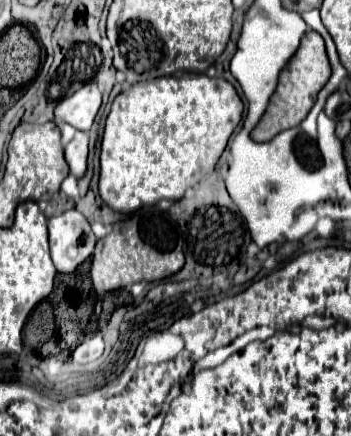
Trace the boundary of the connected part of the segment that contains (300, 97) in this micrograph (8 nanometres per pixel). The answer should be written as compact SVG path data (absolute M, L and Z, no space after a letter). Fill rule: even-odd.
M309 30L301 40L299 52L283 68L283 72L279 76L279 86L277 86L261 122L251 132L251 138L255 142L269 142L279 132L299 126L305 120L305 116L309 114L309 110L313 108L313 104L317 100L317 94L327 84L329 76L331 76L331 66L329 66L329 58L327 58L327 52L325 52L325 42L317 32Z

